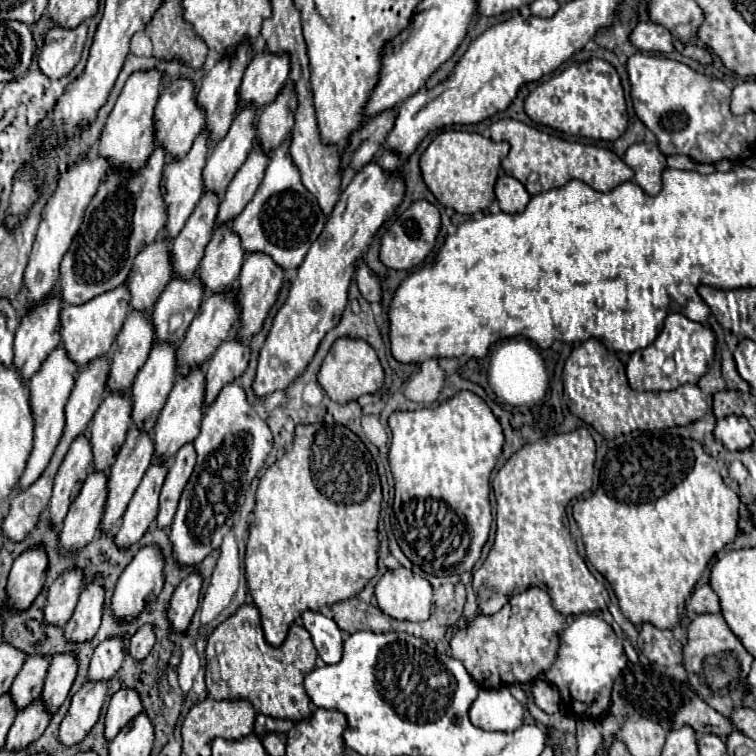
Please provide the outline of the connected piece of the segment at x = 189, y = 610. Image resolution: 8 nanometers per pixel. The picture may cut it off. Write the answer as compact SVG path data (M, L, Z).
M198 573L188 575L174 591L168 607L168 623L174 633L184 633L190 625L190 619L194 611L198 609L198 597L200 597L200 585L202 577Z

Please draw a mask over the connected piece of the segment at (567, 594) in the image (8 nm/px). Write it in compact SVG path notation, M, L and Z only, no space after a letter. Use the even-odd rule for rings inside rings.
M580 427L570 433L554 435L550 439L540 439L536 443L526 443L520 451L516 451L504 467L496 473L492 487L496 497L496 541L484 561L484 565L474 573L474 591L478 599L478 607L482 615L498 613L510 597L526 591L528 587L546 587L552 597L554 607L570 617L580 613L602 611L610 603L606 587L600 585L594 575L588 571L584 559L578 555L576 543L566 527L566 505L570 499L582 495L593 485L592 473L596 459L596 445L592 435Z

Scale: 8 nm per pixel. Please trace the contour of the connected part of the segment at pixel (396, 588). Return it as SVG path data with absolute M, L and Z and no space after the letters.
M398 567L386 571L374 589L378 609L398 621L426 621L432 609L432 585L412 573Z

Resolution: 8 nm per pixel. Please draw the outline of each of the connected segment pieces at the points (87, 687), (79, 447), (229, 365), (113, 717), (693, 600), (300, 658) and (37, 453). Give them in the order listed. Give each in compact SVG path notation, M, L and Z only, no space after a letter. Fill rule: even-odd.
M86 681L82 685L82 689L72 697L70 709L60 723L60 735L58 735L58 739L64 747L78 745L90 733L90 729L98 721L106 691L108 691L106 683Z
M80 435L70 445L54 479L54 493L50 499L50 525L52 527L62 525L72 499L76 499L76 495L80 493L84 479L88 477L90 471L92 471L92 451L88 447L86 435Z
M226 339L212 359L204 365L204 377L206 377L206 395L204 405L212 405L222 391L224 385L236 381L244 369L248 367L250 359L250 347L244 343L238 343L236 339Z
M120 689L112 695L108 713L106 713L106 723L104 723L104 737L106 741L112 741L122 727L126 727L136 715L142 713L142 703L136 691L132 689Z
M702 585L702 587L694 589L694 593L688 597L686 609L702 615L702 613L718 613L720 605L718 605L718 597L710 589L710 585Z
M244 603L234 615L222 621L206 645L206 687L214 699L246 699L254 711L278 719L306 719L310 715L310 699L302 687L304 675L314 669L316 649L310 633L292 623L280 647L264 639L260 613L254 605Z
M58 347L56 351L52 351L52 355L48 355L48 359L42 363L40 371L28 381L30 407L32 407L32 417L34 417L34 447L32 447L32 453L26 463L26 471L18 481L18 489L28 489L44 473L44 469L50 463L50 457L52 457L52 453L60 441L62 429L64 429L64 405L72 391L76 371L78 371L78 367L64 355L64 349Z

